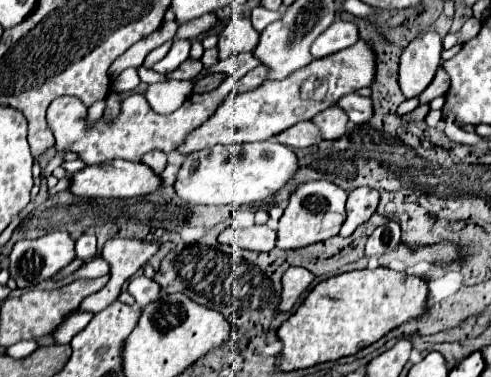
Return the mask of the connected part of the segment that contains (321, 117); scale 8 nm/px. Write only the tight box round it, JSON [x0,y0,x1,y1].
[313,108,349,140]

